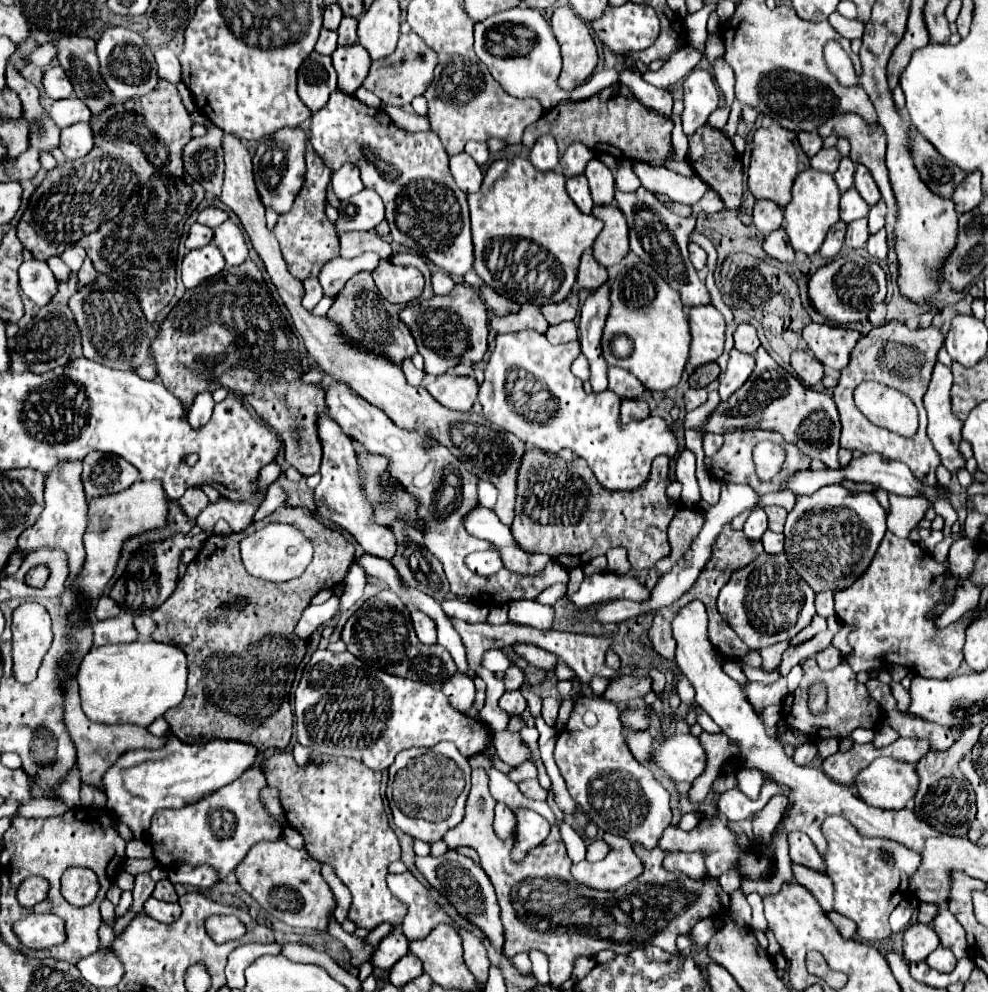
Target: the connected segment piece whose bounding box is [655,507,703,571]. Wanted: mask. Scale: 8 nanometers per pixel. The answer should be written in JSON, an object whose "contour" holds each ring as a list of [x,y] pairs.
{"contour":[[[681,507],[677,511],[677,515],[673,517],[671,525],[669,525],[669,545],[671,545],[671,557],[659,561],[655,567],[657,571],[669,571],[673,561],[677,561],[679,557],[683,557],[683,553],[687,551],[689,543],[697,537],[697,533],[703,527],[703,515],[697,509],[687,509]]]}

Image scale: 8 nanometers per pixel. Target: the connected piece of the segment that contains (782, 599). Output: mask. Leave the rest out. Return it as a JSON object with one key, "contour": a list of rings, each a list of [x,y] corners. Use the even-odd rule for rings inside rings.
{"contour":[[[759,555],[753,563],[737,569],[721,589],[717,607],[733,631],[751,649],[763,649],[795,637],[815,617],[815,591],[793,571],[789,559],[779,555]]]}

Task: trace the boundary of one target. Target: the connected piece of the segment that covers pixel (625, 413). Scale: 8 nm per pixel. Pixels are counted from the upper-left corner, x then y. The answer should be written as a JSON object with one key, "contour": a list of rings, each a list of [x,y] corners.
{"contour":[[[623,399],[621,403],[621,421],[631,423],[631,421],[641,421],[651,415],[649,405],[643,399]]]}

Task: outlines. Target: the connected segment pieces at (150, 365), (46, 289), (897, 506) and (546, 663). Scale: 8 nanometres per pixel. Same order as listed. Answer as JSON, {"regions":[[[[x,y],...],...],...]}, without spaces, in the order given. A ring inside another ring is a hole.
{"regions":[[[[151,357],[143,363],[143,367],[137,369],[137,375],[143,377],[143,379],[149,379],[149,381],[157,381],[157,379],[159,379],[159,377],[157,377],[157,367],[155,367],[155,363],[153,363]]],[[[29,259],[19,267],[19,285],[21,291],[39,307],[47,305],[57,293],[57,279],[47,267],[47,263]]],[[[889,495],[891,511],[889,511],[889,531],[897,533],[901,538],[908,538],[911,529],[925,517],[925,511],[933,505],[929,499],[923,497],[901,497]]],[[[515,643],[513,645],[513,651],[515,655],[523,657],[529,665],[537,667],[537,669],[543,669],[543,671],[549,671],[555,667],[557,663],[557,657],[541,647],[533,647],[533,645],[527,645],[527,643]]]]}

